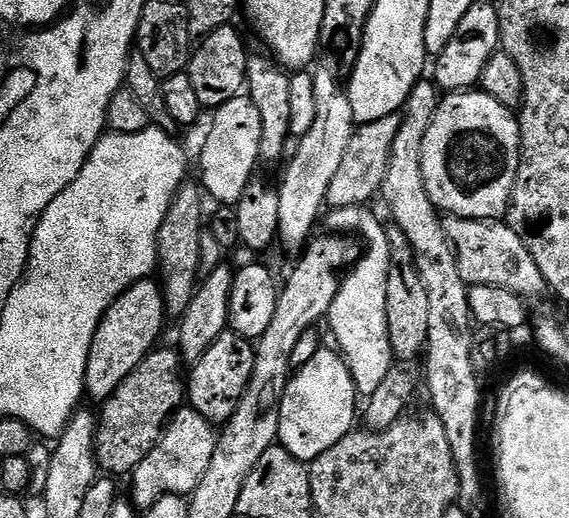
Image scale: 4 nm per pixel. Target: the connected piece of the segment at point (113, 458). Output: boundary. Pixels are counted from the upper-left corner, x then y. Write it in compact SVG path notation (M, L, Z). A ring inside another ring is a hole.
M162 348L151 349L149 355L140 363L140 367L136 367L136 371L132 371L132 375L128 375L128 379L124 379L124 383L120 383L118 390L101 406L102 414L100 412L97 414L94 456L103 474L113 475L118 479L133 474L134 468L146 458L148 451L152 451L152 447L156 447L156 443L162 438L162 432L169 425L170 418L183 408L184 362L177 348Z

